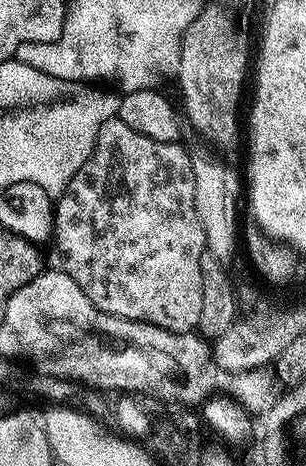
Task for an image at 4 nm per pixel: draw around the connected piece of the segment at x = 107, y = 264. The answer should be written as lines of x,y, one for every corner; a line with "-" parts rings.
117,117
104,121
104,125
100,125
100,133
96,137
96,145
88,161
80,165
72,181
68,181
64,193
57,196
52,239
53,242
58,242
58,251
62,254
61,266
68,273
68,277
72,277
72,281
76,281
80,289
84,289
88,301
92,301
96,309
120,319
147,323
165,331
175,331
178,335
184,335
193,332
200,321
200,311
204,306
204,277
200,273
200,261
203,255
207,254
208,248
204,237
204,225
200,225
200,217
196,213
196,181
192,173
191,152
185,151
180,144
178,141
152,141
152,137
136,133
136,129
128,129
128,125
124,125
124,121

